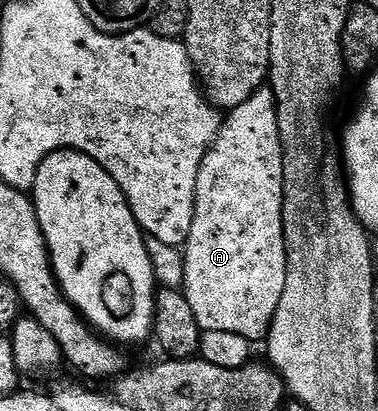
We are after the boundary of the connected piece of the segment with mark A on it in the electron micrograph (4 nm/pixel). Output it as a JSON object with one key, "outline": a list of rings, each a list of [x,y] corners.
{"outline":[[[266,86],[255,90],[255,94],[251,94],[243,106],[228,113],[216,142],[209,148],[199,172],[195,222],[183,251],[152,238],[145,242],[158,285],[161,288],[183,289],[187,302],[191,302],[191,310],[195,310],[195,322],[199,322],[202,332],[224,330],[239,334],[239,338],[247,338],[250,342],[264,341],[268,337],[287,282],[284,201],[285,163],[277,99],[273,89]]]}

